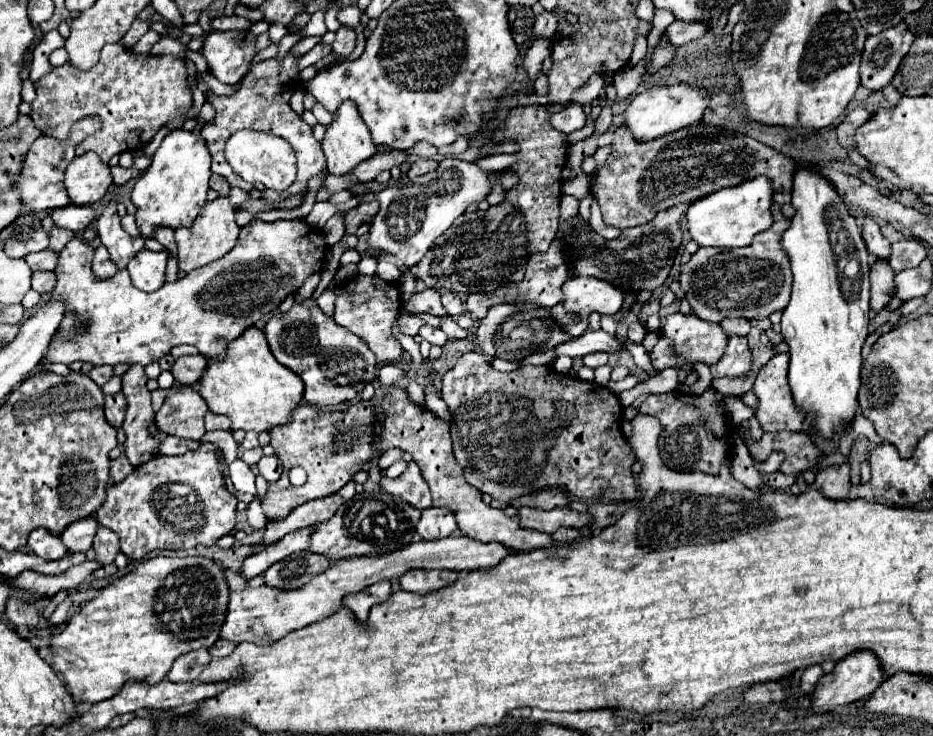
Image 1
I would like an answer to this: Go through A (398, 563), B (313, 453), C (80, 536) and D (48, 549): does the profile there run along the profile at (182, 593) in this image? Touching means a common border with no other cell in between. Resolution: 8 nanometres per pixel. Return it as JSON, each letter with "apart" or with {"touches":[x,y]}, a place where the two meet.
{"A":{"touches":[224,614]},"B":"apart","C":"apart","D":"apart"}

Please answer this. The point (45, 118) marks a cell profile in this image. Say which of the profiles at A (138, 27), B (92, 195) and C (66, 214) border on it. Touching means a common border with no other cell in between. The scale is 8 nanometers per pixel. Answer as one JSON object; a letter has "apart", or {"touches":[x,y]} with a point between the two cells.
{"A":{"touches":[125,46]},"B":{"touches":[97,156]},"C":"apart"}

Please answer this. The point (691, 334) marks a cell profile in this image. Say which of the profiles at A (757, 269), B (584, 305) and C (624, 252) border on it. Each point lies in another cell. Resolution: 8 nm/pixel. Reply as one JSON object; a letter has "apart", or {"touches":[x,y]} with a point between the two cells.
{"A":{"touches":[705,320]},"B":"apart","C":"apart"}

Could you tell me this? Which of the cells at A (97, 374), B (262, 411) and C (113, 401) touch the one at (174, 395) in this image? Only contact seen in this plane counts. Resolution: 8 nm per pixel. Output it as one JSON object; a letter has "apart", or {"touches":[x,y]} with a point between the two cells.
{"A":"apart","B":{"touches":[203,399]},"C":"apart"}

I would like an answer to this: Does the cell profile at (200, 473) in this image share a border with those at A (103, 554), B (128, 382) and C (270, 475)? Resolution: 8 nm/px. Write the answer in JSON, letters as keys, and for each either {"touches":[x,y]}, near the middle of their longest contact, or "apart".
{"A":{"touches":[113,532]},"B":{"touches":[147,461]},"C":"apart"}

